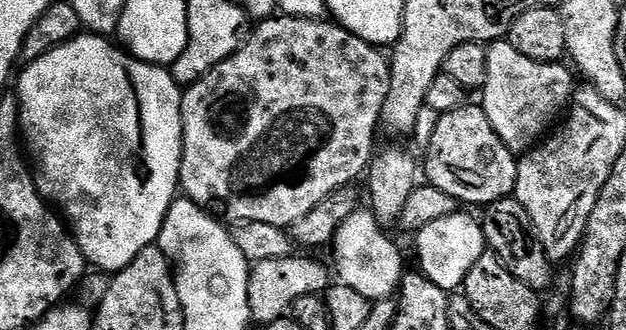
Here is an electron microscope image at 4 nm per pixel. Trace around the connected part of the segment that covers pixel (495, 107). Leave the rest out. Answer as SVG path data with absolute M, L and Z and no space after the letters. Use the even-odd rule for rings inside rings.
M507 39L494 40L486 51L488 53L488 73L487 81L481 88L481 94L483 94L481 106L487 113L492 128L499 134L509 151L519 155L530 150L552 128L551 123L559 113L562 114L568 108L575 91L572 70L559 61L556 63L537 62L533 58L525 57Z

